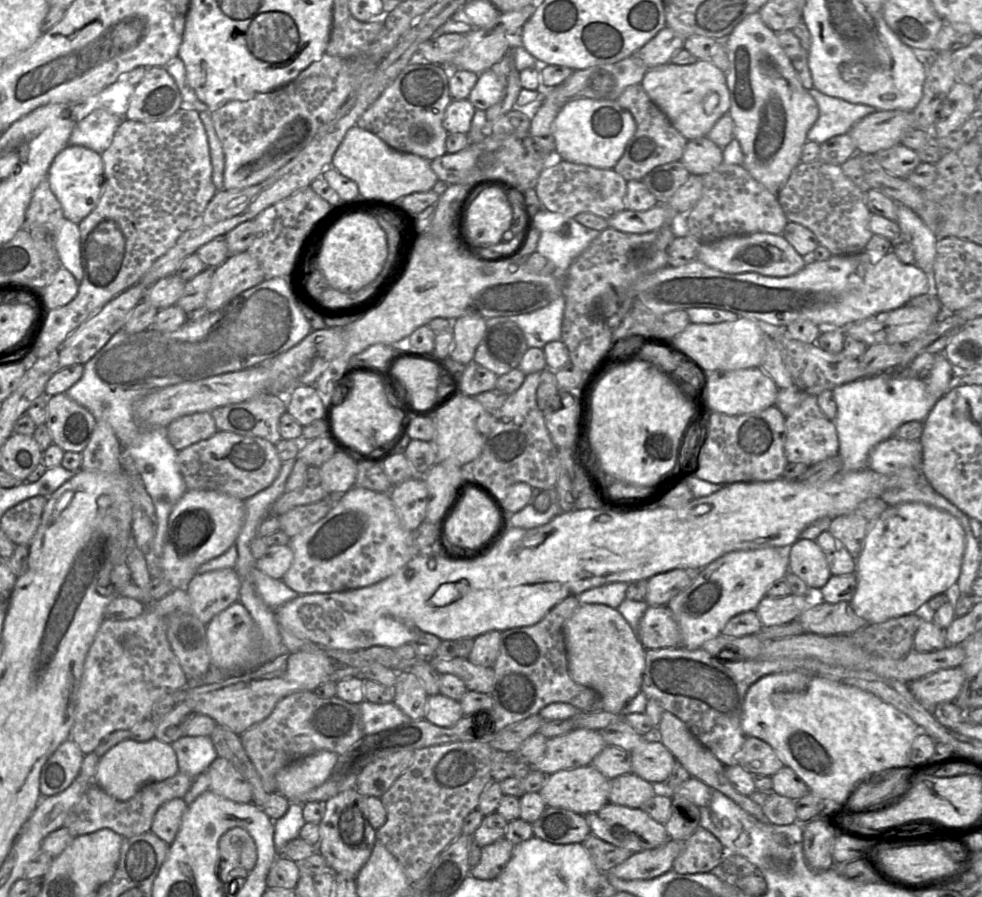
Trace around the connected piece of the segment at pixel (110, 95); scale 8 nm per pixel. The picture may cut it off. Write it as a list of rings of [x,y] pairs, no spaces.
[[[116,81],[98,94],[76,102],[72,108],[74,121],[77,123],[96,109],[104,109],[118,117],[125,117],[134,90],[135,86],[128,82]]]

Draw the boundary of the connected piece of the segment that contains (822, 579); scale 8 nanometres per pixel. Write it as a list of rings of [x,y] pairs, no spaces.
[[[798,539],[788,548],[789,572],[802,579],[813,592],[818,592],[832,576],[824,552],[816,541]]]

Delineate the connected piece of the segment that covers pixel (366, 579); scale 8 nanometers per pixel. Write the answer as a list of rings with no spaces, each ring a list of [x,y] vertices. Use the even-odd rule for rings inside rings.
[[[354,486],[336,497],[333,508],[325,517],[290,538],[289,546],[294,558],[282,581],[300,595],[370,586],[391,576],[420,553],[414,544],[412,532],[403,527],[388,493]]]

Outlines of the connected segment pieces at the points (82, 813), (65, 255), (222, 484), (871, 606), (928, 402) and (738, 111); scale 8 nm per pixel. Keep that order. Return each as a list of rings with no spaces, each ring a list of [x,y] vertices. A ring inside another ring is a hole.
[[[178,772],[175,776],[160,782],[143,786],[132,798],[119,801],[108,795],[96,783],[92,783],[81,799],[70,809],[64,826],[74,836],[93,833],[100,829],[110,829],[123,838],[129,838],[150,831],[157,810],[175,798],[184,798],[195,778]]]
[[[63,218],[55,232],[54,248],[59,255],[61,267],[70,271],[77,281],[83,278],[81,262],[81,236],[79,226]]]
[[[218,430],[210,438],[178,452],[177,464],[188,490],[213,490],[244,501],[269,487],[283,462],[275,444],[266,439]]]
[[[907,502],[897,504],[894,506],[889,506],[880,515],[878,520],[873,524],[873,526],[868,531],[863,550],[856,559],[855,575],[857,578],[857,587],[854,596],[850,601],[854,612],[858,616],[866,620],[868,624],[882,623],[891,618],[908,615],[912,613],[923,613],[925,604],[932,597],[944,593],[951,593],[951,595],[953,595],[953,590],[960,576],[964,550],[965,550],[965,531],[960,522],[948,512],[939,510],[926,504],[915,502]]]
[[[893,372],[863,377],[837,386],[832,392],[837,405],[834,422],[842,462],[838,475],[867,468],[869,454],[876,445],[892,437],[902,424],[924,421],[938,401],[927,390],[926,380]]]
[[[758,12],[745,17],[725,40],[729,59],[726,84],[730,94],[729,114],[734,122],[734,137],[743,152],[743,166],[767,190],[778,194],[793,169],[801,162],[807,133],[818,119],[816,101],[801,84],[790,59],[777,41],[776,33],[767,27]]]

